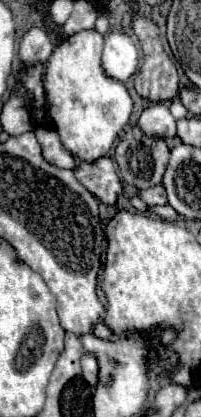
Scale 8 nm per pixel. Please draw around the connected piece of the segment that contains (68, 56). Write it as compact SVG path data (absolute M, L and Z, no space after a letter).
M81 30L67 36L59 46L55 46L45 68L45 94L57 134L63 148L85 162L95 162L109 154L115 138L125 128L133 112L133 100L125 84L105 76L105 70L101 68L103 40L103 34L97 30Z

